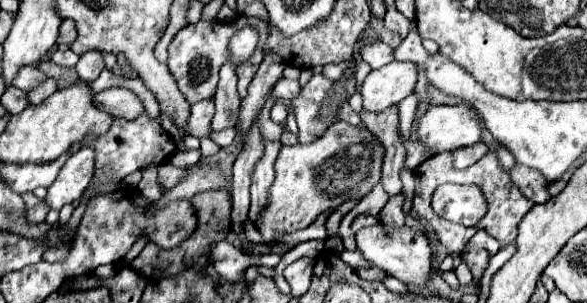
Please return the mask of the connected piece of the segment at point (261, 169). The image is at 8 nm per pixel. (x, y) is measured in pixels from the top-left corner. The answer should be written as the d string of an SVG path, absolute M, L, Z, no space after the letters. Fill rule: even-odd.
M263 141L265 143L265 153L261 157L261 161L255 165L255 171L253 171L253 177L251 177L251 207L249 207L249 219L255 223L261 209L265 207L267 203L267 197L269 197L269 189L273 185L273 179L275 179L275 157L281 149L281 143L269 143L269 141Z

